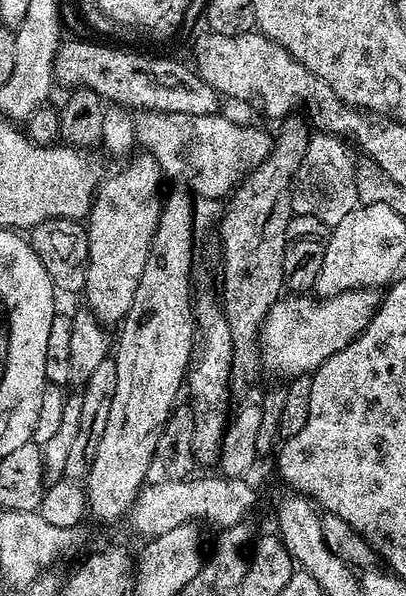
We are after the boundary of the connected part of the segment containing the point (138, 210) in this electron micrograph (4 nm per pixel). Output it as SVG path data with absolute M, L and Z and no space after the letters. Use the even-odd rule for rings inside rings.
M147 151L135 153L121 168L118 174L106 179L99 185L94 201L90 207L88 223L85 225L88 238L88 278L84 289L84 297L90 305L89 311L103 326L121 325L132 306L132 298L136 298L136 286L140 286L140 274L144 274L144 262L148 262L148 254L152 246L152 238L156 234L156 226L162 213L162 189L164 173L159 162Z

